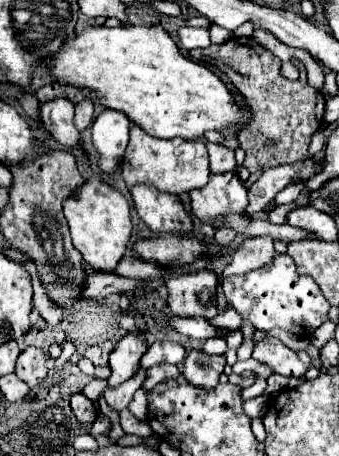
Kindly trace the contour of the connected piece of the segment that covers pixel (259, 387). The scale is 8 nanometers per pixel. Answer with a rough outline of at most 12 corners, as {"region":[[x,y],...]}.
{"region":[[256,376],[252,386],[242,389],[245,400],[263,395],[266,379]]}

